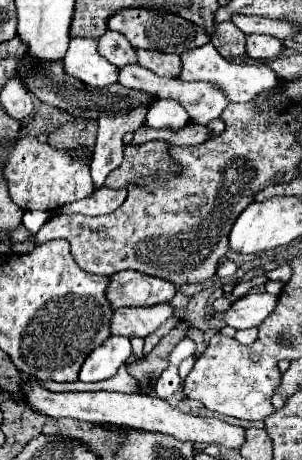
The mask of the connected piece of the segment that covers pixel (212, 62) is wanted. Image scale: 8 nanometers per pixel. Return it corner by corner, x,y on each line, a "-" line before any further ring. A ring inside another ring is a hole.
212,43
184,51
184,55
180,55
182,59
182,69
178,79
180,81
206,81
206,83
214,83
222,89
222,93
228,97
230,103
248,103
250,99
254,99
254,95
260,95
262,91
270,91
272,87
276,87
280,81
276,79
274,71
270,71
264,65
252,67
252,65
234,65
228,63
216,49

